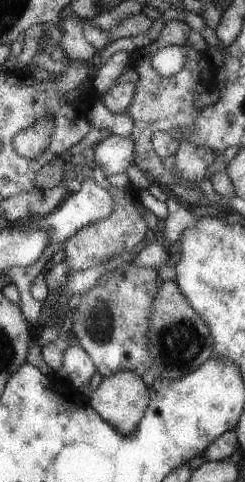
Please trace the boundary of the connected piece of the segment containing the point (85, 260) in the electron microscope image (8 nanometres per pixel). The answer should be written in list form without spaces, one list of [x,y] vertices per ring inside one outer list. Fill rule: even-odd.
[[[131,187],[127,188],[108,188],[108,194],[112,198],[112,212],[110,216],[106,216],[104,220],[98,220],[98,222],[92,222],[88,226],[83,226],[80,230],[75,230],[68,238],[63,248],[63,255],[66,269],[68,272],[74,270],[74,272],[80,272],[80,270],[86,270],[102,260],[108,260],[110,256],[126,250],[130,251],[133,246],[136,246],[138,242],[144,239],[146,230],[146,222],[138,210],[138,206],[134,206],[137,203],[136,197],[131,191]]]

